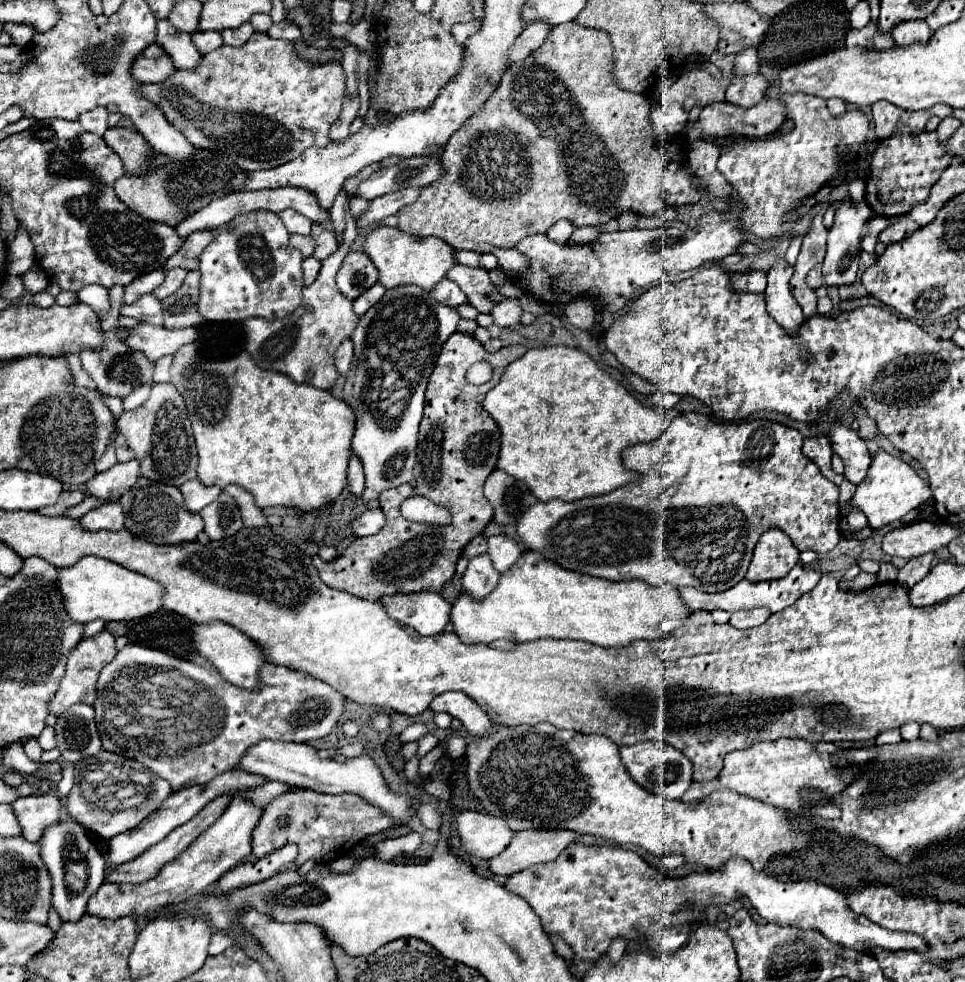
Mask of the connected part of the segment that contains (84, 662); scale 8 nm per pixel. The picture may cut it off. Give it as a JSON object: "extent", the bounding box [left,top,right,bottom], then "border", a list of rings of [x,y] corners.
{"extent":[51,631,117,715],"border":[[[101,631],[97,633],[95,637],[87,637],[83,639],[69,655],[67,659],[67,671],[65,671],[65,677],[59,685],[59,691],[51,703],[51,713],[53,715],[61,715],[65,713],[69,707],[77,705],[77,703],[85,703],[85,705],[93,705],[95,697],[97,697],[97,689],[95,689],[95,683],[97,683],[97,677],[99,677],[99,671],[113,661],[113,657],[117,655],[115,651],[115,637],[109,633],[109,631]]]}

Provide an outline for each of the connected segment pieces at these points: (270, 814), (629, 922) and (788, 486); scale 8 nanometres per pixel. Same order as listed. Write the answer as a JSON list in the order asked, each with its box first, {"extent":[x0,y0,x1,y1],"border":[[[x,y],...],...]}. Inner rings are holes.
[{"extent":[253,787,389,865],"border":[[[299,787],[281,793],[265,807],[261,821],[253,831],[253,855],[261,859],[287,843],[295,843],[299,847],[297,865],[303,865],[307,859],[317,863],[331,863],[349,853],[359,839],[379,833],[387,827],[389,819],[377,811],[377,807],[369,807],[369,803],[357,795],[325,795]]]},{"extent":[505,843,943,963],"border":[[[571,843],[555,861],[511,875],[505,887],[511,893],[521,895],[533,907],[547,933],[561,935],[585,961],[599,959],[617,935],[623,935],[625,939],[643,935],[653,951],[675,951],[687,941],[689,925],[697,921],[697,911],[681,913],[683,907],[695,905],[705,909],[707,905],[729,903],[739,895],[745,895],[765,921],[815,929],[845,949],[861,953],[871,953],[875,947],[887,951],[915,951],[931,963],[943,963],[919,935],[887,931],[867,917],[853,913],[845,895],[839,891],[815,881],[781,883],[765,873],[753,871],[745,859],[737,857],[729,859],[725,871],[669,879],[633,851]]]},{"extent":[517,413,841,593],"border":[[[685,413],[685,415],[675,417],[669,423],[667,431],[659,439],[655,439],[651,443],[643,443],[643,445],[631,445],[631,447],[627,447],[623,451],[625,467],[633,469],[633,471],[639,471],[643,475],[641,481],[629,483],[623,489],[615,489],[613,493],[607,493],[603,497],[589,497],[589,499],[571,501],[571,503],[557,501],[557,499],[555,501],[547,501],[547,503],[537,501],[519,519],[517,535],[521,537],[521,541],[529,549],[533,549],[533,551],[541,553],[543,557],[559,563],[561,567],[571,569],[571,571],[579,571],[579,573],[587,573],[587,575],[593,575],[593,577],[603,577],[603,579],[609,579],[609,581],[643,579],[643,581],[647,581],[651,585],[671,583],[675,587],[691,585],[691,587],[697,587],[699,591],[707,591],[707,593],[725,591],[725,589],[737,585],[745,577],[749,561],[751,561],[753,547],[755,547],[757,539],[761,537],[761,533],[767,531],[769,527],[783,529],[791,537],[791,541],[795,543],[795,547],[799,551],[811,549],[815,553],[827,553],[839,543],[839,539],[841,539],[839,487],[821,475],[819,467],[809,457],[803,455],[801,445],[803,445],[803,435],[797,429],[785,427],[785,425],[781,425],[777,421],[755,419],[755,421],[731,421],[731,423],[725,423],[725,421],[713,421],[713,419],[709,419],[707,415],[701,415],[701,413]]]}]

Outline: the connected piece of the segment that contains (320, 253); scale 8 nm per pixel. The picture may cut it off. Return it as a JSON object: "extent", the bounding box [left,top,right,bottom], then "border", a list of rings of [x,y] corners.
{"extent":[311,223,337,261],"border":[[[313,223],[313,231],[311,231],[311,235],[313,235],[315,243],[317,243],[315,253],[313,253],[315,259],[323,261],[329,253],[333,253],[333,251],[337,249],[337,239],[335,239],[335,235],[333,235],[329,229],[325,229],[323,225]]]}

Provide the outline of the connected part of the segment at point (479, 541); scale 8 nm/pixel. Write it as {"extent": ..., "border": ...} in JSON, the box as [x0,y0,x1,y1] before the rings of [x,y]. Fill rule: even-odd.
{"extent":[463,535,487,559],"border":[[[477,535],[475,539],[469,541],[469,545],[465,547],[463,555],[465,555],[467,559],[471,559],[473,555],[481,555],[481,553],[485,553],[485,551],[487,551],[487,537],[485,537],[485,535]]]}

